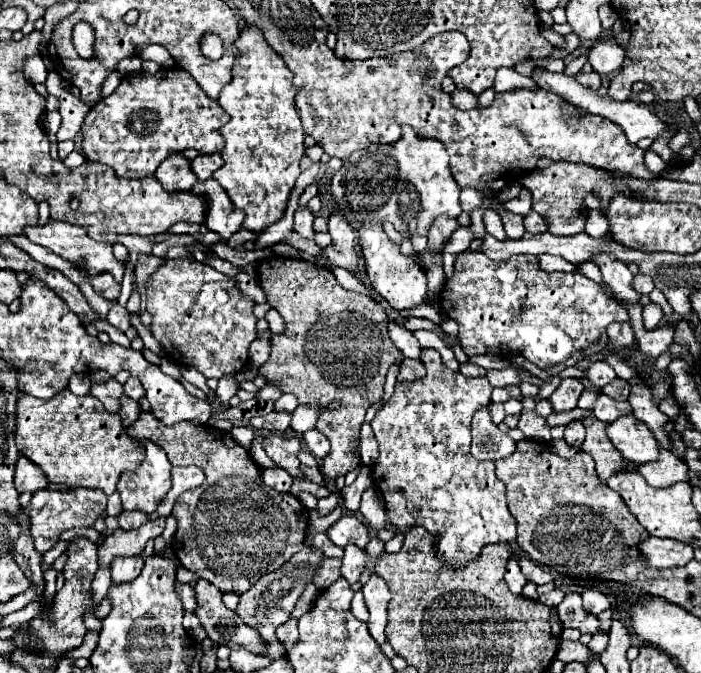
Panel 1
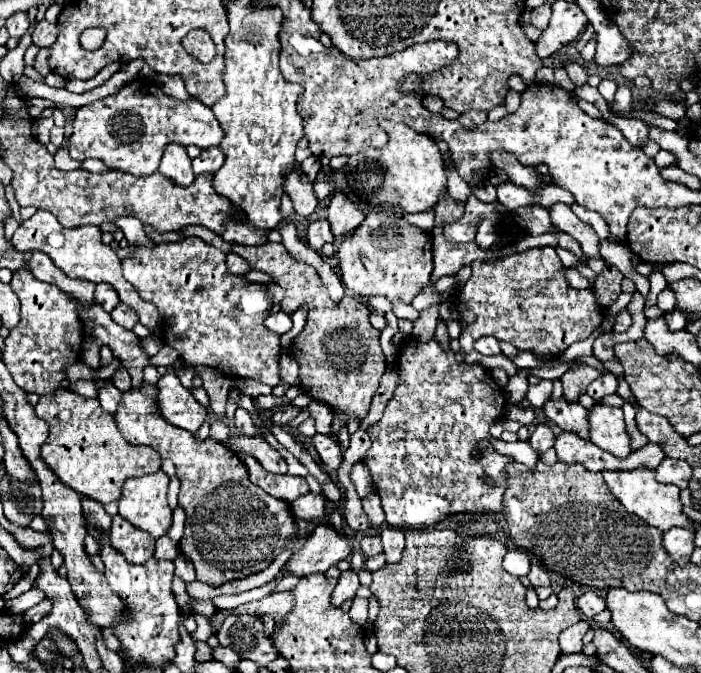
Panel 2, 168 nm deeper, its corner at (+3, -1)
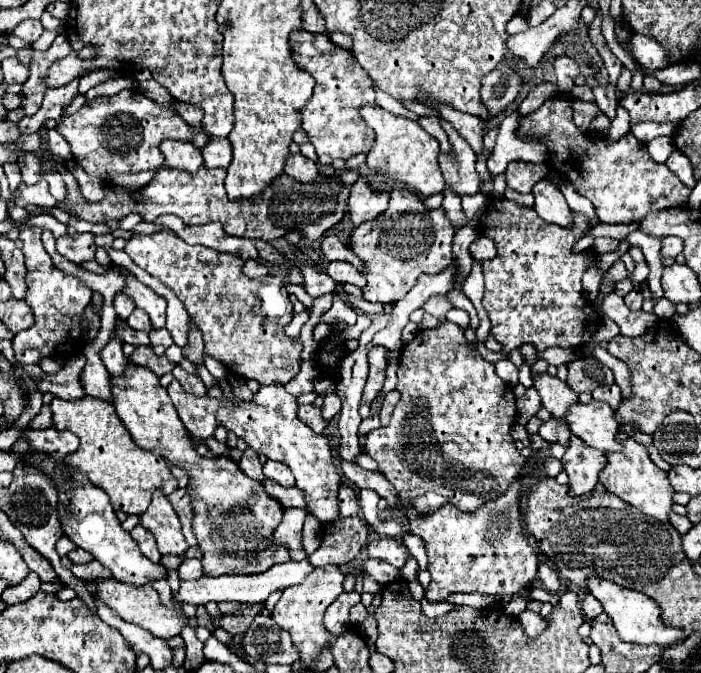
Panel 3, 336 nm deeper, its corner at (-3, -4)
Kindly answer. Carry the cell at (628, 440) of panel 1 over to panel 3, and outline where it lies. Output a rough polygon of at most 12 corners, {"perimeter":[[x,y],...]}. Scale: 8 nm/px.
{"perimeter":[[604,401],[566,411],[572,435],[600,451],[622,449],[618,421]]}

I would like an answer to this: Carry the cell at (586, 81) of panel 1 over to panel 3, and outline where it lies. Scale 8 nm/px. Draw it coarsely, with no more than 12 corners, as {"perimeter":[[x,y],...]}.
{"perimeter":[[570,57],[554,59],[560,93],[570,93],[574,77],[580,75],[576,61]]}

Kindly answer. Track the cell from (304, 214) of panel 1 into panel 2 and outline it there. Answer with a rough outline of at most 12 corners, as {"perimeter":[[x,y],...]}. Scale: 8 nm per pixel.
{"perimeter":[[298,162],[286,176],[284,190],[298,216],[310,216],[318,200]]}

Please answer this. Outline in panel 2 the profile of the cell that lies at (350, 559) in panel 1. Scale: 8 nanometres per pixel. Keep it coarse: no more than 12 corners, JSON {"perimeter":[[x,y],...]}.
{"perimeter":[[344,570],[332,592],[332,604],[354,598],[360,582],[354,570]]}

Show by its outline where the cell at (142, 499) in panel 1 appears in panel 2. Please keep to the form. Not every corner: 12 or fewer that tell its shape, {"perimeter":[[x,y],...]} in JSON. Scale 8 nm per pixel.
{"perimeter":[[162,468],[128,478],[118,514],[154,538],[172,522]]}

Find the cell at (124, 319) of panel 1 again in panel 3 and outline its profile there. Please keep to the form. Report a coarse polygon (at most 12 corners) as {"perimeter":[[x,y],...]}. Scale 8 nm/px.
{"perimeter":[[136,309],[128,325],[136,331],[152,331],[150,317]]}

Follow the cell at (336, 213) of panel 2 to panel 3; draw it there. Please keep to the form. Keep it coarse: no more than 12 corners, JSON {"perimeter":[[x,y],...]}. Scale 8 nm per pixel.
{"perimeter":[[366,177],[350,189],[350,219],[362,225],[388,209],[390,191]]}

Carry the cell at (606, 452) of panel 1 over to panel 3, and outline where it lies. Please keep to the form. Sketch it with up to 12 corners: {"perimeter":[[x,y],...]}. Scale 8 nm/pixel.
{"perimeter":[[542,373],[532,375],[542,405],[564,419],[578,395],[566,381]]}

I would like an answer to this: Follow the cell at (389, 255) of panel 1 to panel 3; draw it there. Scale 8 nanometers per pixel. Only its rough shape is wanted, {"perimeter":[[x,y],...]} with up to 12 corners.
{"perimeter":[[414,191],[352,231],[362,295],[396,303],[452,265],[456,227]]}

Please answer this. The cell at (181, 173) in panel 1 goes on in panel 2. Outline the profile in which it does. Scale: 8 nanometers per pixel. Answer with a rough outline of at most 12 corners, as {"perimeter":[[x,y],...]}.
{"perimeter":[[166,146],[158,172],[178,186],[194,180],[186,148]]}

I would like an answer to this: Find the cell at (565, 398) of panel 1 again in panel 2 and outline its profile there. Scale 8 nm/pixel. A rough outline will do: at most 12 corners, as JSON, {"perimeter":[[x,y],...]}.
{"perimeter":[[586,364],[560,378],[564,400],[578,402],[602,372]]}

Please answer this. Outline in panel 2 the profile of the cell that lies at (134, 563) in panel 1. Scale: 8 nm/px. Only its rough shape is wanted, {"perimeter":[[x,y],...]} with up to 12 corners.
{"perimeter":[[120,514],[110,544],[130,564],[154,556],[154,538]]}

